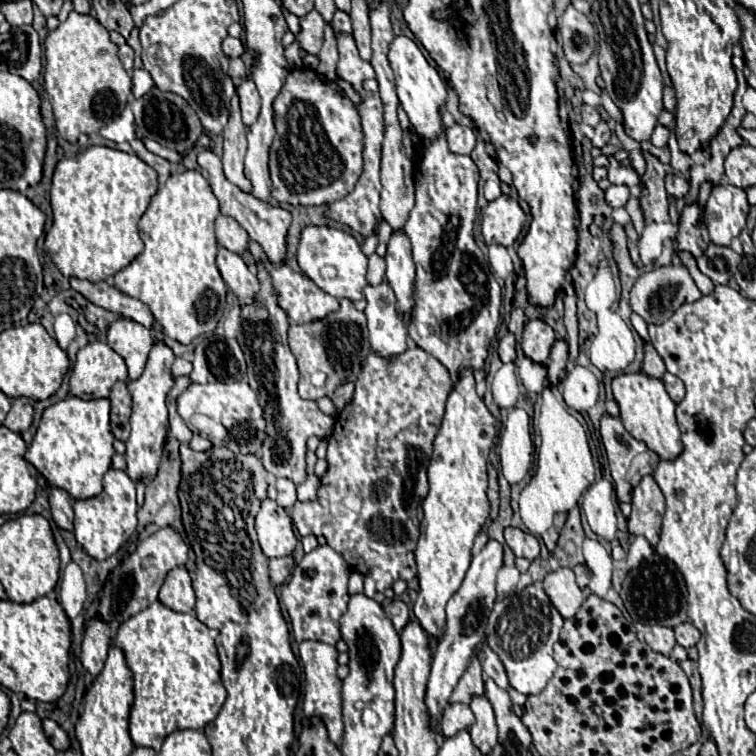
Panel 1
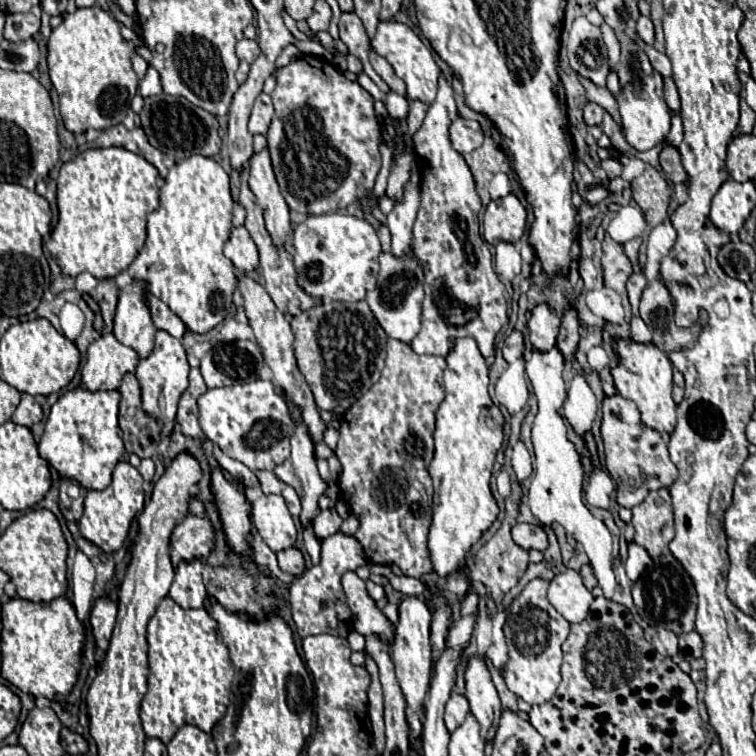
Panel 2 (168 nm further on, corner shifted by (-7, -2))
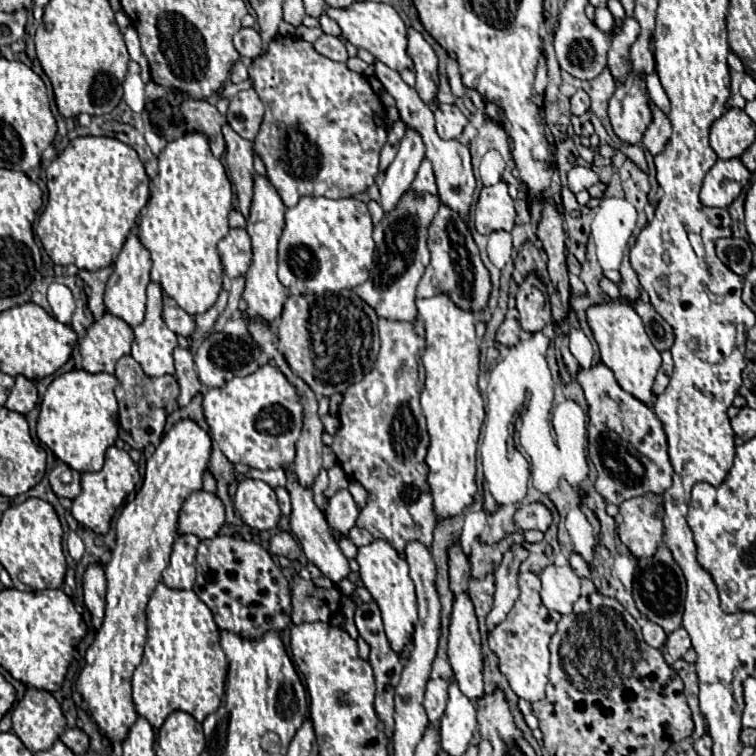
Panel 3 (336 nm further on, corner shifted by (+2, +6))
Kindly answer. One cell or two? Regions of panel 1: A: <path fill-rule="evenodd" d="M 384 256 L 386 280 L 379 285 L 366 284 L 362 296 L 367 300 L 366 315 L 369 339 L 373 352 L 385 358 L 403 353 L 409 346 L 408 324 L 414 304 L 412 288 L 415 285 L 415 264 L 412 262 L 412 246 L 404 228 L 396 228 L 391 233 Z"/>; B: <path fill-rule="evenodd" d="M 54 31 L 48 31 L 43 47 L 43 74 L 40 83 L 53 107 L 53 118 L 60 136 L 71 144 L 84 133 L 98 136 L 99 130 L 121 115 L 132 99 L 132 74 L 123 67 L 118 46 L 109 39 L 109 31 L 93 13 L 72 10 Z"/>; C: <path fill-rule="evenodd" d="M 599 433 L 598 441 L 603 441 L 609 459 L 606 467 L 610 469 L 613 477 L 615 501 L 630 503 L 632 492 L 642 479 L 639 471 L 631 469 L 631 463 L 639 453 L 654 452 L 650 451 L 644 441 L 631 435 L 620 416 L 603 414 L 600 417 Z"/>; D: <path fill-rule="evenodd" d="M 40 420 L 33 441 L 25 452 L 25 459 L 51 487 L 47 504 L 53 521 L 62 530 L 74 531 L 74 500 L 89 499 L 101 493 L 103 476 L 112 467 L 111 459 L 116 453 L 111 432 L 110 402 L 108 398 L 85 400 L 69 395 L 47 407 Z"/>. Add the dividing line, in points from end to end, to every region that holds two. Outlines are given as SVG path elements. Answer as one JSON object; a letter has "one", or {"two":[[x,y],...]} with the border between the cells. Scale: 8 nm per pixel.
{"A":{"two":[[386,279],[394,293],[397,310],[407,320]]},"B":"one","C":"one","D":{"two":[[51,487],[58,486],[63,488],[74,499]]}}

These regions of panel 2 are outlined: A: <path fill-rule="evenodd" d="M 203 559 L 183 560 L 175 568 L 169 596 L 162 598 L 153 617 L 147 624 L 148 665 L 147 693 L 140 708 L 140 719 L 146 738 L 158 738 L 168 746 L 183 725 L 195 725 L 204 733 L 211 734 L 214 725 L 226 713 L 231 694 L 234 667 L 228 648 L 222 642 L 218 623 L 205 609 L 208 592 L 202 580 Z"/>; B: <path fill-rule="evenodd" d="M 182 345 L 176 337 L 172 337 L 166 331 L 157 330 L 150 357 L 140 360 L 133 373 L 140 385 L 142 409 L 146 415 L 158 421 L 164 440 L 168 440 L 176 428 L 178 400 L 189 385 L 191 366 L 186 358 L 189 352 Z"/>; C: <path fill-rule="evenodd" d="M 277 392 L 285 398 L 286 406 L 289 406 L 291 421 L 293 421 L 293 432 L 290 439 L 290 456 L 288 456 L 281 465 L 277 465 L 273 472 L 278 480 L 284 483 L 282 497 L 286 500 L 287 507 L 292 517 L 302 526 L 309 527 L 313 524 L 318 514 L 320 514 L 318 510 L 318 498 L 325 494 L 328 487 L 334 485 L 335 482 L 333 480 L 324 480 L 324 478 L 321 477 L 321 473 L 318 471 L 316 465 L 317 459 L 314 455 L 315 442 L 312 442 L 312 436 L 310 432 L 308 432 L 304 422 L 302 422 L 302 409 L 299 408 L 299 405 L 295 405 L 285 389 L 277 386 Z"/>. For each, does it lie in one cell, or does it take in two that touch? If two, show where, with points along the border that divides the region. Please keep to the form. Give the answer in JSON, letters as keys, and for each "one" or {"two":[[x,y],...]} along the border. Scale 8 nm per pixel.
{"A":{"two":[[169,595],[183,608],[204,608]]},"B":"one","C":{"two":[[284,485],[286,483],[289,484],[299,496],[301,510],[297,520]]}}

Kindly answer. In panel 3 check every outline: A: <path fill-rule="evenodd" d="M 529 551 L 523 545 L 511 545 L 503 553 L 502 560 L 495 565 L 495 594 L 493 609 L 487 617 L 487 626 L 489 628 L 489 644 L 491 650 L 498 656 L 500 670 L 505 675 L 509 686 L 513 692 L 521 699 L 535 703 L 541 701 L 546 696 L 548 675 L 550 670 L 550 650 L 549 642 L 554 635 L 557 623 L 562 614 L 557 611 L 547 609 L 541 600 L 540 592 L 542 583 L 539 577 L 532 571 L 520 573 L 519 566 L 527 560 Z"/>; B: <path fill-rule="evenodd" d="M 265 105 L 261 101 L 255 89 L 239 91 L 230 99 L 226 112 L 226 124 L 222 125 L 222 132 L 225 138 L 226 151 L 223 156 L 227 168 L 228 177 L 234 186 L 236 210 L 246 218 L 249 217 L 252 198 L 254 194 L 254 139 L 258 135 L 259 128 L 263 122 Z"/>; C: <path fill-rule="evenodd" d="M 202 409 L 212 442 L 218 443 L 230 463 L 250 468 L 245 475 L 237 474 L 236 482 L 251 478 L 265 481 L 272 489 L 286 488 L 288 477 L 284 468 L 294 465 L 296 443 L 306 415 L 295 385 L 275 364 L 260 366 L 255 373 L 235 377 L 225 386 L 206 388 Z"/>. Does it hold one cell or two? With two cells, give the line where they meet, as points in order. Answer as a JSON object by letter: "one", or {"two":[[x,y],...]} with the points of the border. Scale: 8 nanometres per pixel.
{"A":{"two":[[520,573],[517,576],[518,596],[504,618],[490,632]]},"B":{"two":[[226,124],[245,139],[252,142]]},"C":{"two":[[283,468],[267,470],[250,469]]}}

